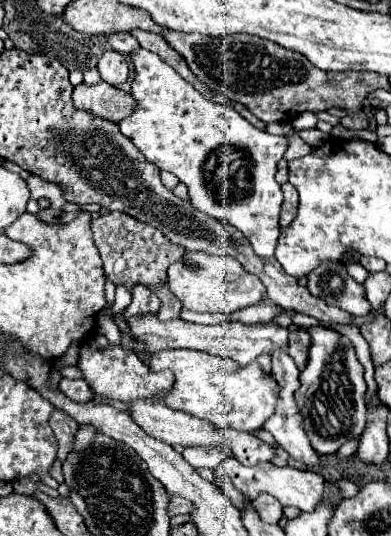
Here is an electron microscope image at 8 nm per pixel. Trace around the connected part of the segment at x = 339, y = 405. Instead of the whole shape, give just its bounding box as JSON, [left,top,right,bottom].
[295,327,367,455]

